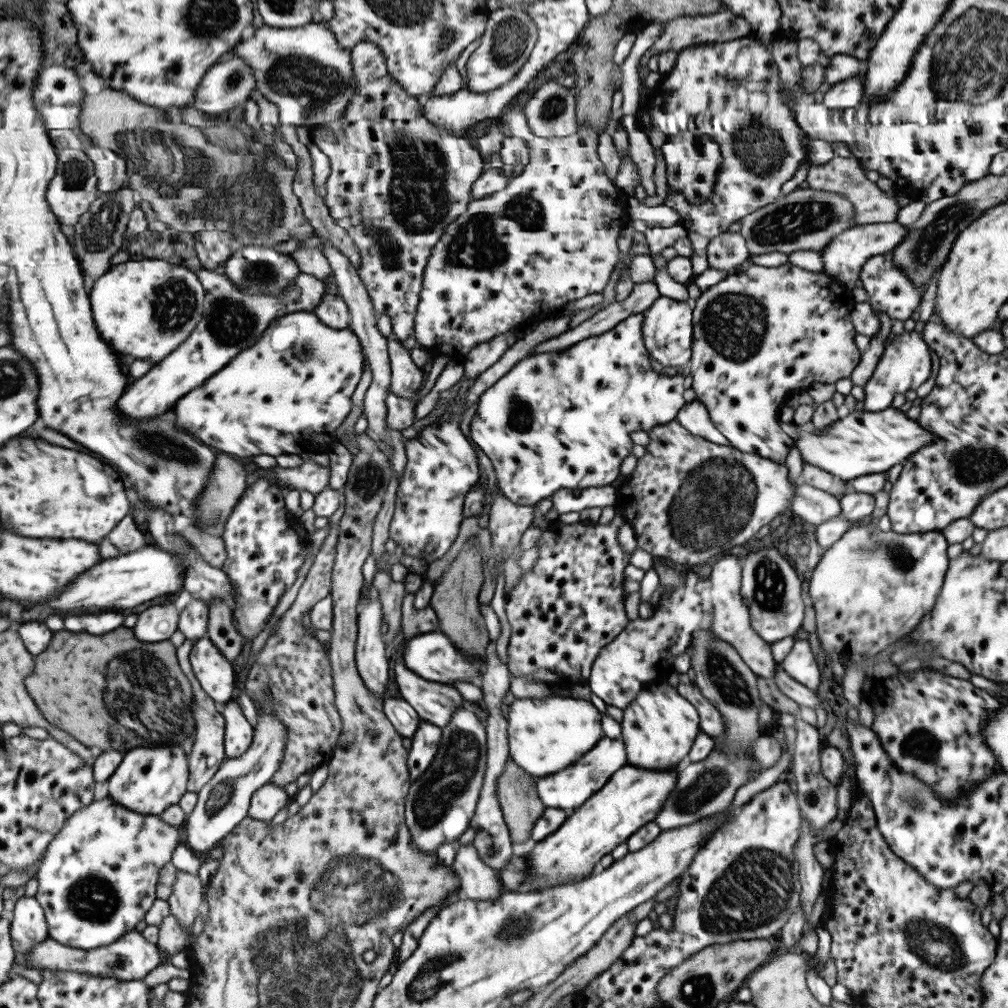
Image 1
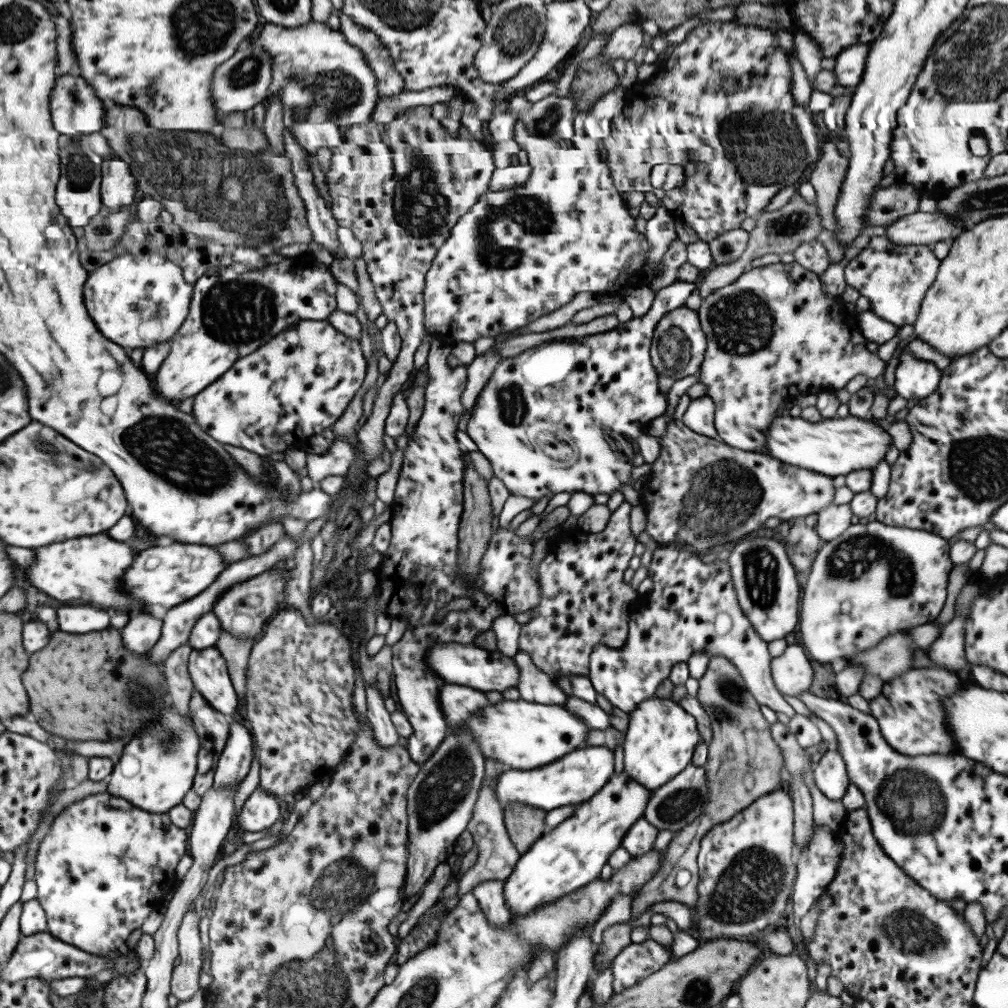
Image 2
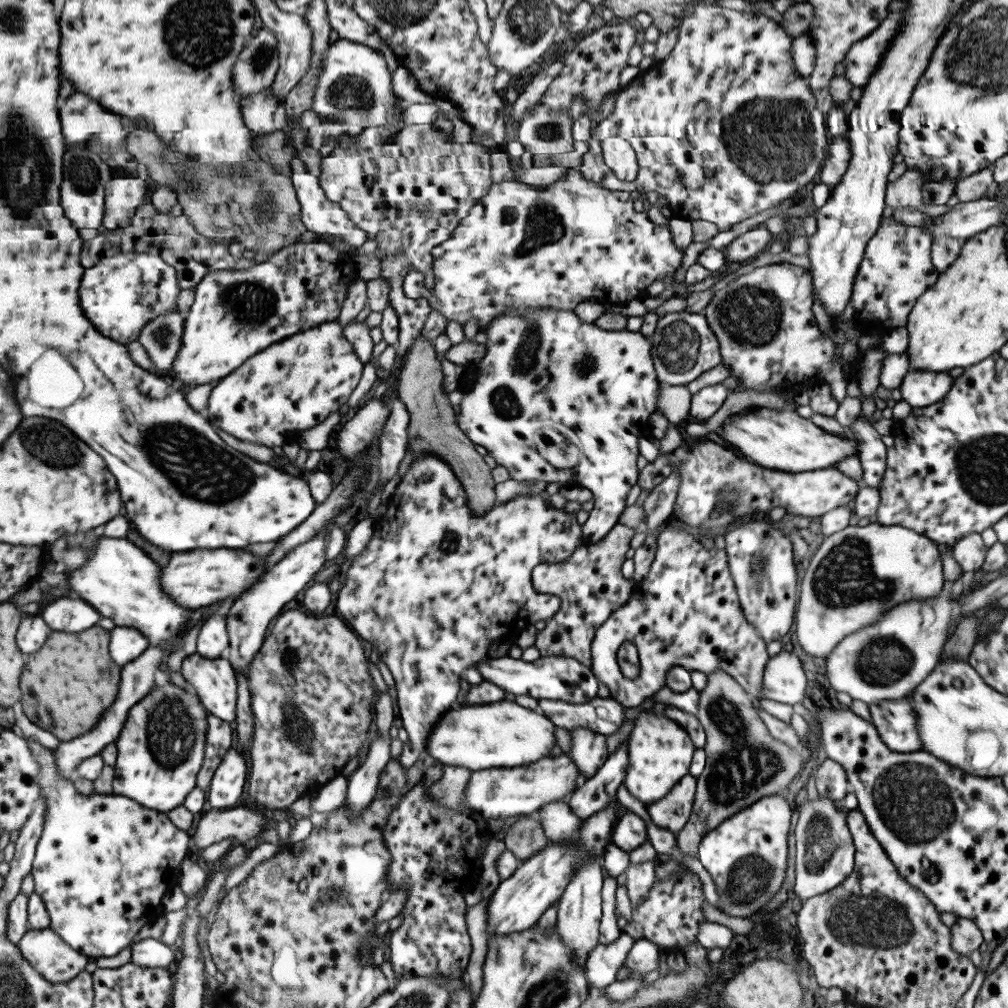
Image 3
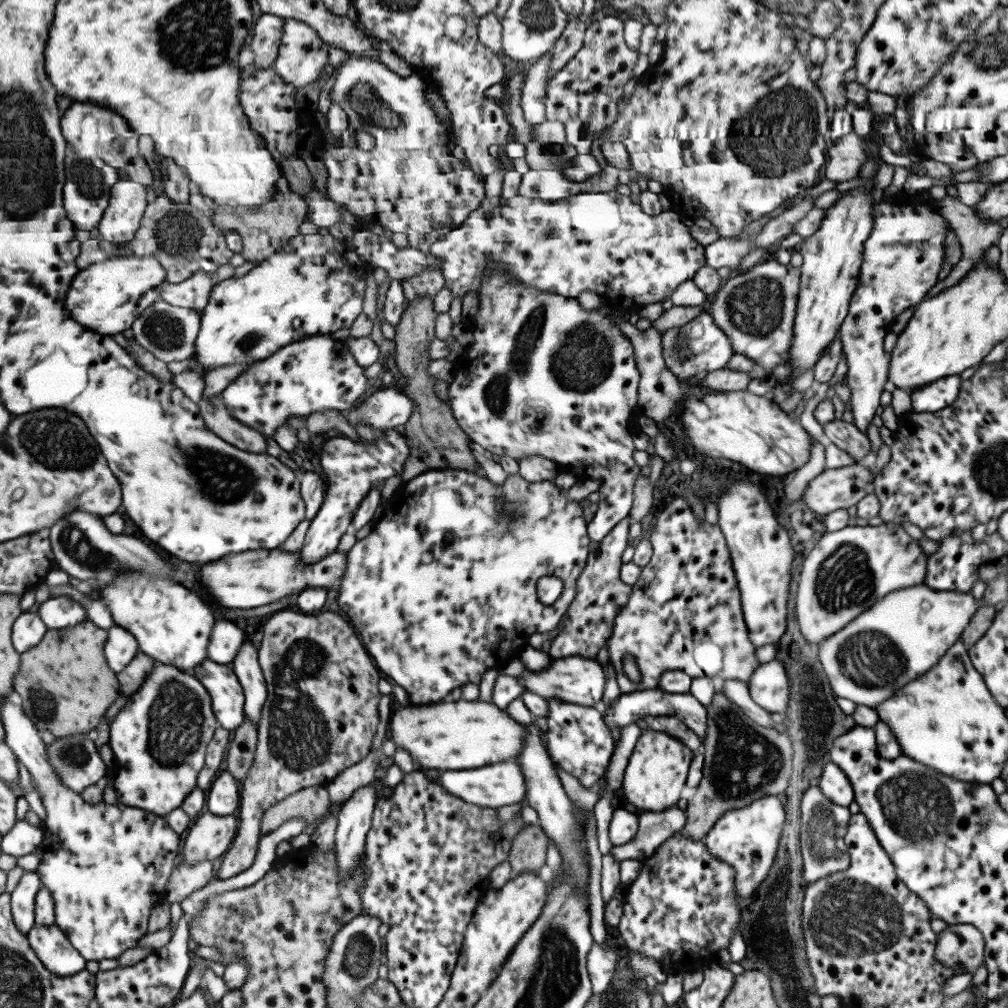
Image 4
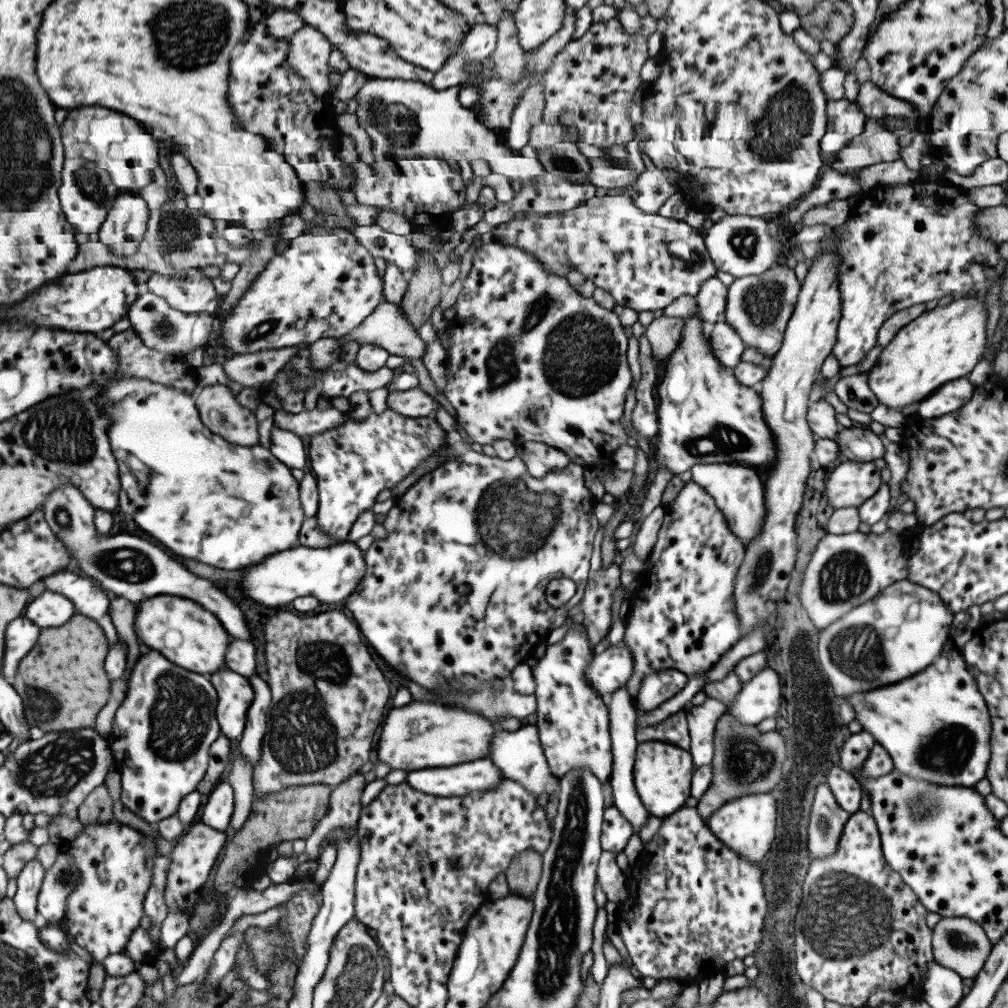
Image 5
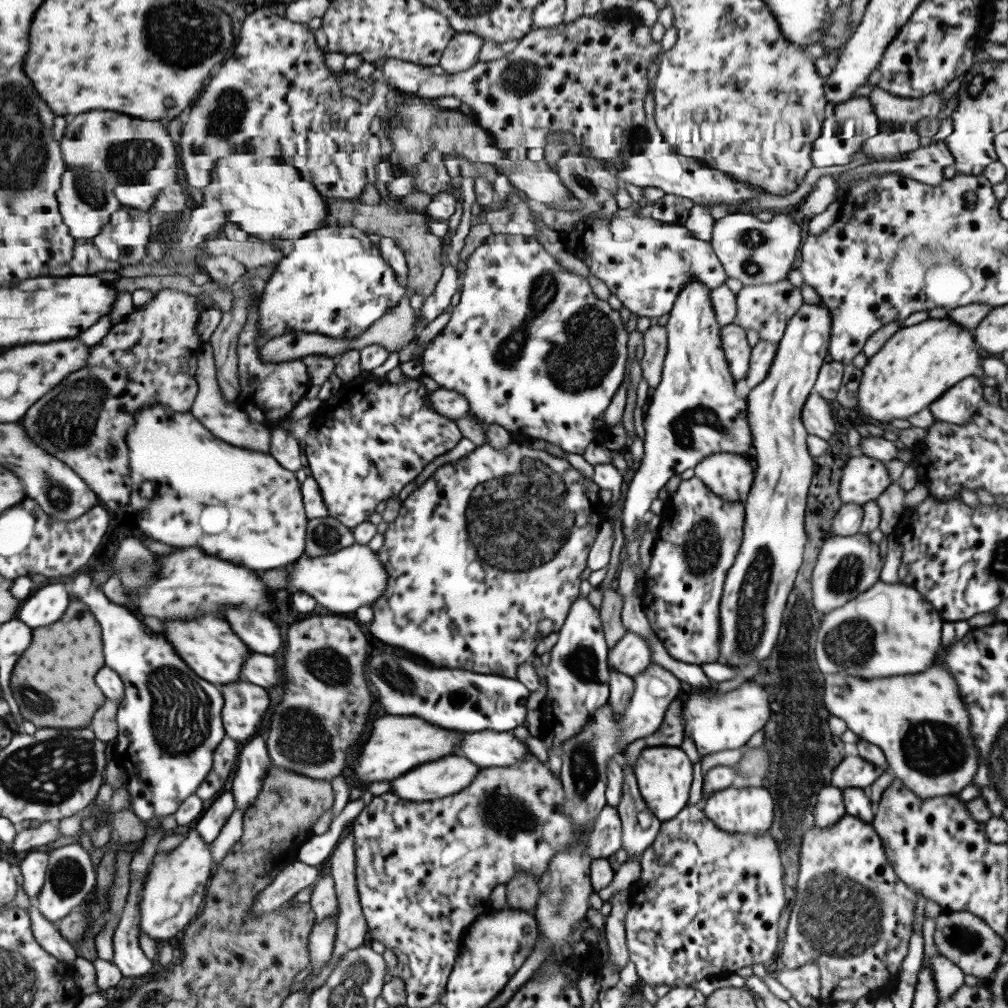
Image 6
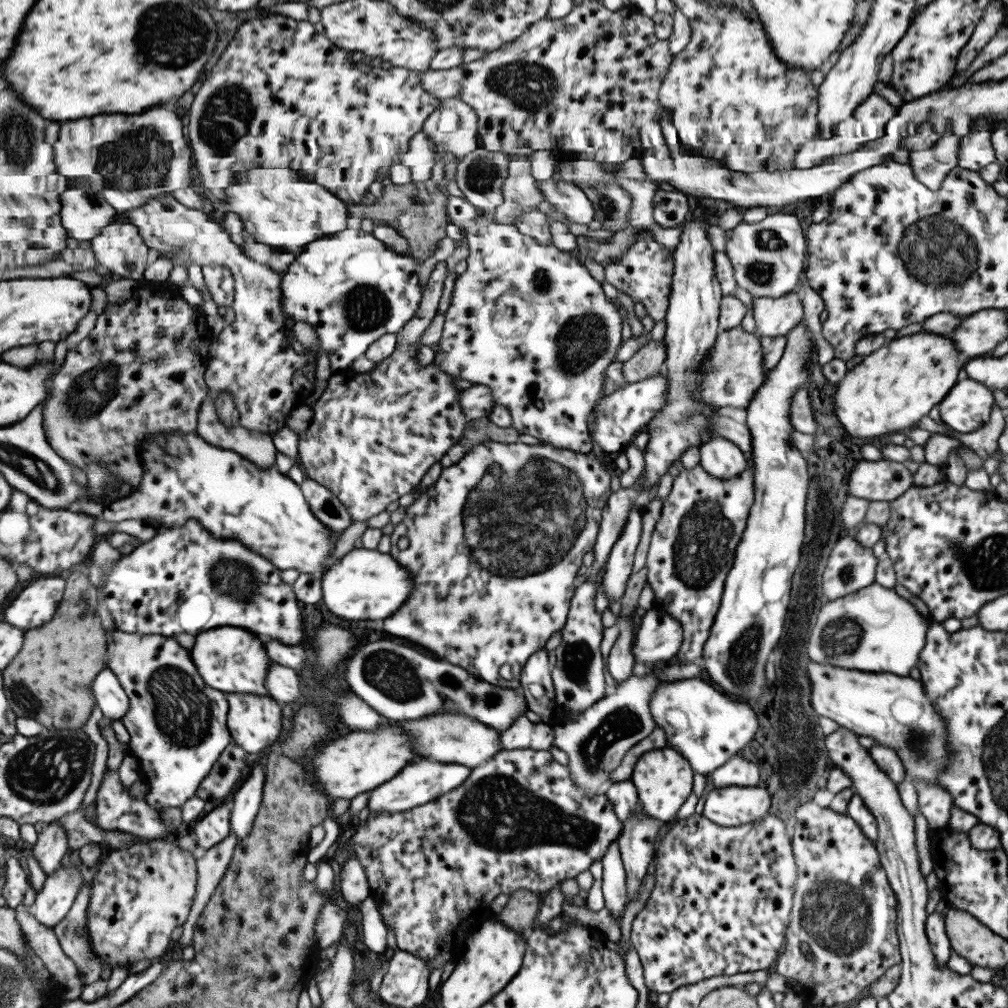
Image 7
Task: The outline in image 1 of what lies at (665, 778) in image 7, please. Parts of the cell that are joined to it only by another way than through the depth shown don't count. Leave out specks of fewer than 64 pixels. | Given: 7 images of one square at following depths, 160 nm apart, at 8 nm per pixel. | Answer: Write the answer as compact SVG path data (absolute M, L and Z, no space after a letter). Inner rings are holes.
M663 678L639 690L635 698L628 702L622 711L621 721L618 722L620 724L620 736L625 747L628 764L636 767L649 770L675 768L682 760L685 760L695 735L700 731L698 712L695 707L687 702L686 698L677 694L676 688L670 686Z

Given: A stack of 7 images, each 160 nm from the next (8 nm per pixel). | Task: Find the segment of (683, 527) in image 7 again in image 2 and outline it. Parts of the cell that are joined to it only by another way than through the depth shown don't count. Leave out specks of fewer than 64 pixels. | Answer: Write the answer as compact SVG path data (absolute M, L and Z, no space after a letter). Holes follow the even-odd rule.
M669 544L669 545L656 545L653 550L652 557L647 568L648 577L651 579L652 588L643 596L638 596L638 603L632 604L628 613L628 633L622 646L621 650L615 650L604 644L596 644L594 648L591 649L588 657L588 673L586 677L590 680L592 687L595 689L597 694L601 694L605 700L608 700L614 708L622 710L624 713L630 713L642 700L646 698L651 698L654 696L655 688L659 686L659 683L664 679L668 678L671 668L678 663L686 663L689 660L689 656L692 652L703 651L708 659L715 658L715 656L723 656L727 658L727 661L731 662L732 666L735 666L735 669L739 671L747 690L751 693L751 696L755 698L755 702L761 706L767 706L775 713L783 713L791 718L794 715L794 710L785 702L785 699L782 697L782 694L776 689L773 679L770 675L770 661L772 657L769 654L767 643L764 640L759 638L759 635L754 631L754 628L751 626L751 623L747 620L747 617L742 613L742 610L739 608L738 600L735 596L734 588L732 587L730 570L728 564L725 560L715 559L709 564L705 564L701 561L700 555L692 553L689 548L685 545L679 544Z

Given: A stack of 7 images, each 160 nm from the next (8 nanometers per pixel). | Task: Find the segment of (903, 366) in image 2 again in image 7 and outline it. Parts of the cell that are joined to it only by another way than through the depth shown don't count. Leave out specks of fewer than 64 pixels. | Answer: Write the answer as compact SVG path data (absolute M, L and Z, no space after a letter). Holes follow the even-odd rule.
M967 377L954 384L937 408L941 424L967 434L989 422L993 404L992 392Z

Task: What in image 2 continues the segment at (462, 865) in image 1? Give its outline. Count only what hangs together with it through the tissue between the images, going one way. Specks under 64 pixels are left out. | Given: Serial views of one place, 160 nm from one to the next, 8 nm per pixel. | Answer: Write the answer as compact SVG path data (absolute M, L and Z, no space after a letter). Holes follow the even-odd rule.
M499 880L479 882L470 892L480 909L484 912L488 926L507 930L510 914L502 904L503 882L499 882Z

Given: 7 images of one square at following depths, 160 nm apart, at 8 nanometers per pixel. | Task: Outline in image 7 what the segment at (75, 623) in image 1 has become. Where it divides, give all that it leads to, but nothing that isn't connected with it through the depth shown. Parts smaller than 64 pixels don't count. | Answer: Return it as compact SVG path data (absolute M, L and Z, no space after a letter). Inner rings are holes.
M39 578L29 586L22 586L7 606L4 620L21 630L39 628L57 610L64 586L61 578Z

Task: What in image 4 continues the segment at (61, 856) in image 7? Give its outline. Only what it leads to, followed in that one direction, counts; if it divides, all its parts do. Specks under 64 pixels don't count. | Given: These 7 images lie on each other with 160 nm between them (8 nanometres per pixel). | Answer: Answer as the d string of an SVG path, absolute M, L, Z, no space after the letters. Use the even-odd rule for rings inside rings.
M23 872L17 886L10 894L10 914L14 918L15 927L23 935L35 926L34 908L35 894L42 888L39 875L35 872Z

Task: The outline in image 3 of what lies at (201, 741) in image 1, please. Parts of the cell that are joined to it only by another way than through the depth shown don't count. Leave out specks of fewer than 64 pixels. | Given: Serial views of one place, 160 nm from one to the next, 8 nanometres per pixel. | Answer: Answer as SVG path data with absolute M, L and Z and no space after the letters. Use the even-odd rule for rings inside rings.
M206 712L206 733L204 740L204 759L196 774L196 787L203 792L209 786L213 771L221 762L227 749L233 746L232 724Z

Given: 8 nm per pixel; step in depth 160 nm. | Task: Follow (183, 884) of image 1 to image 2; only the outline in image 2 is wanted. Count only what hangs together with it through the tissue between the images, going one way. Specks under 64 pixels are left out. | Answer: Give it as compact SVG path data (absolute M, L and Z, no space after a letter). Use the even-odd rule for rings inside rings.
M194 910L183 913L176 932L179 964L172 968L170 994L177 1002L187 1002L199 992L201 944L198 924L201 917Z

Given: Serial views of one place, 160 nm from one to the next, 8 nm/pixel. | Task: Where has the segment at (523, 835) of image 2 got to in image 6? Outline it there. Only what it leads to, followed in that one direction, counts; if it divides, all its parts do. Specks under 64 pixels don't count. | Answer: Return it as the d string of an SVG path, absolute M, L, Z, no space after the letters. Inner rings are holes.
M519 872L504 885L506 893L506 905L519 910L531 912L531 908L537 904L539 896L538 880L527 872Z

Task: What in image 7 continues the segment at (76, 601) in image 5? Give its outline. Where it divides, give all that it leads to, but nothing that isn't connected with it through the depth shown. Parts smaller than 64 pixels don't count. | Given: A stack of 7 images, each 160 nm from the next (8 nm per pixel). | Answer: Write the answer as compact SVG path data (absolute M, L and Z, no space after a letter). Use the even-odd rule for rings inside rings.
M114 626L114 629L108 632L106 635L106 658L107 668L113 672L116 679L119 681L121 688L128 698L127 710L122 714L119 722L123 724L125 730L129 734L129 740L126 744L128 752L132 753L132 756L136 758L136 762L140 768L142 768L143 781L148 784L148 792L144 796L144 800L148 802L151 808L157 808L162 810L169 806L180 807L188 798L194 796L197 786L207 776L207 773L212 769L215 760L219 756L219 753L232 742L230 738L230 732L226 727L226 712L228 709L228 702L225 698L225 693L215 690L210 686L207 686L202 678L199 676L197 669L191 663L191 657L189 657L188 649L181 647L174 638L164 637L160 634L131 634L125 631L119 630Z

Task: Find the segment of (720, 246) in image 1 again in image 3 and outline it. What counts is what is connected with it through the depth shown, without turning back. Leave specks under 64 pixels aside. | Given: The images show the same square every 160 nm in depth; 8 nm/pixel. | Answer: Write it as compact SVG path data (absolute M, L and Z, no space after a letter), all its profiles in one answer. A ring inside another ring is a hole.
M762 224L739 234L724 246L726 260L745 263L755 257L756 253L767 249L770 243L770 232Z

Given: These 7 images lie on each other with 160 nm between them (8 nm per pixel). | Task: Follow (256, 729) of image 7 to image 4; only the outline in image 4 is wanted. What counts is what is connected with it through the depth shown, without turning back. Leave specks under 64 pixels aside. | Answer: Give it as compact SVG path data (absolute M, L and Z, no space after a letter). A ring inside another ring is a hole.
M207 659L192 669L195 680L203 685L209 695L219 726L231 733L244 719L244 694L230 664L216 664Z

